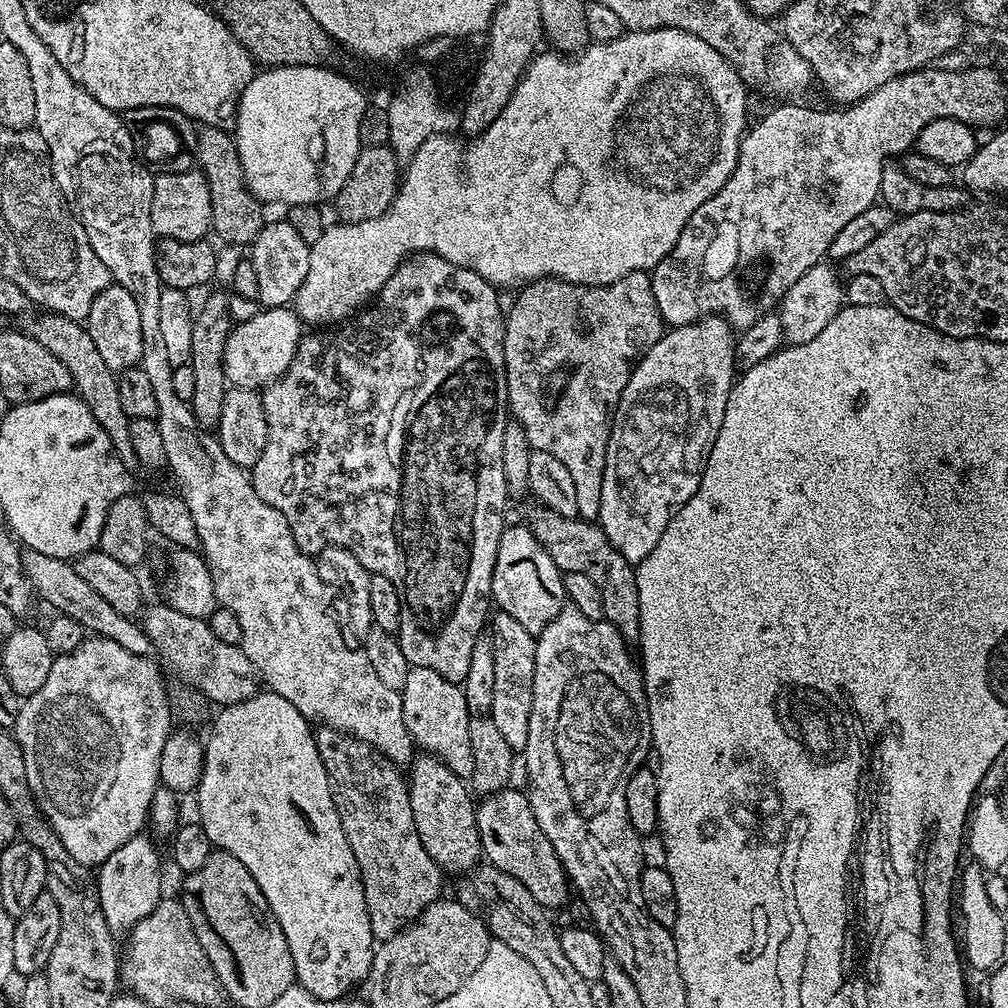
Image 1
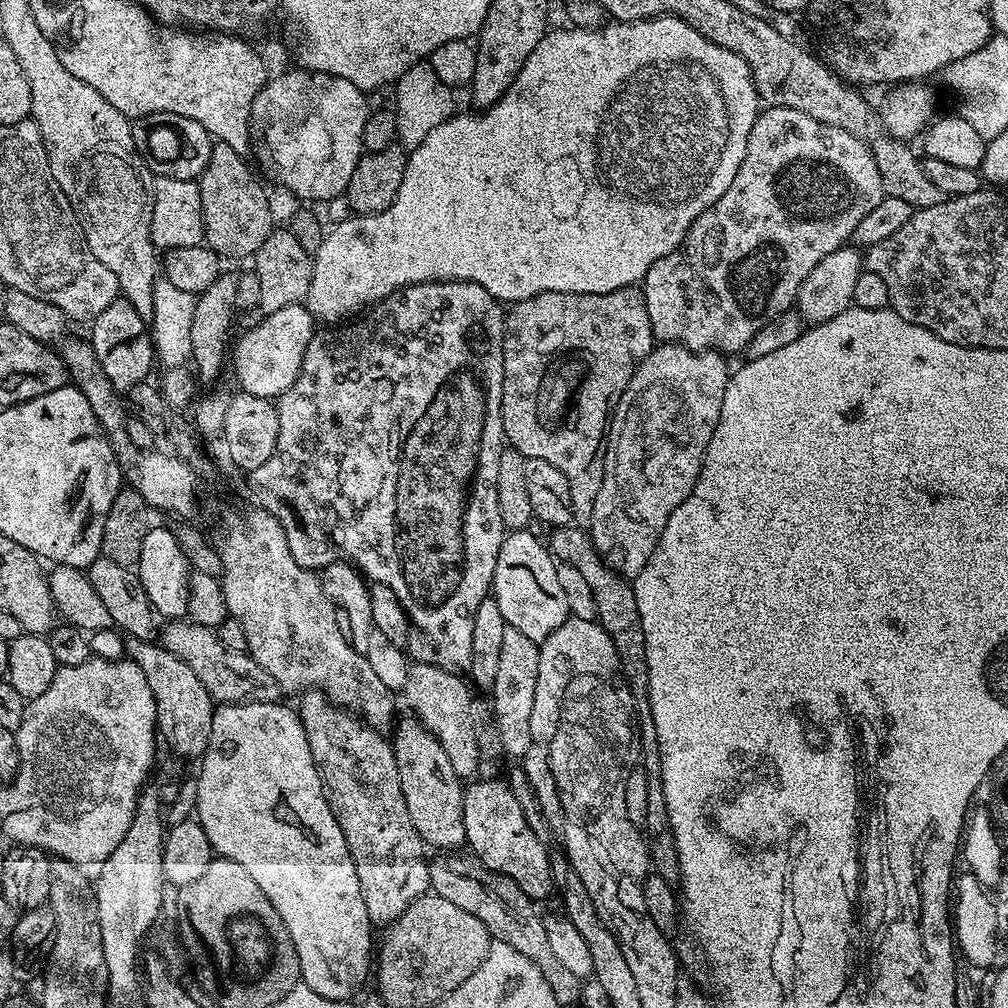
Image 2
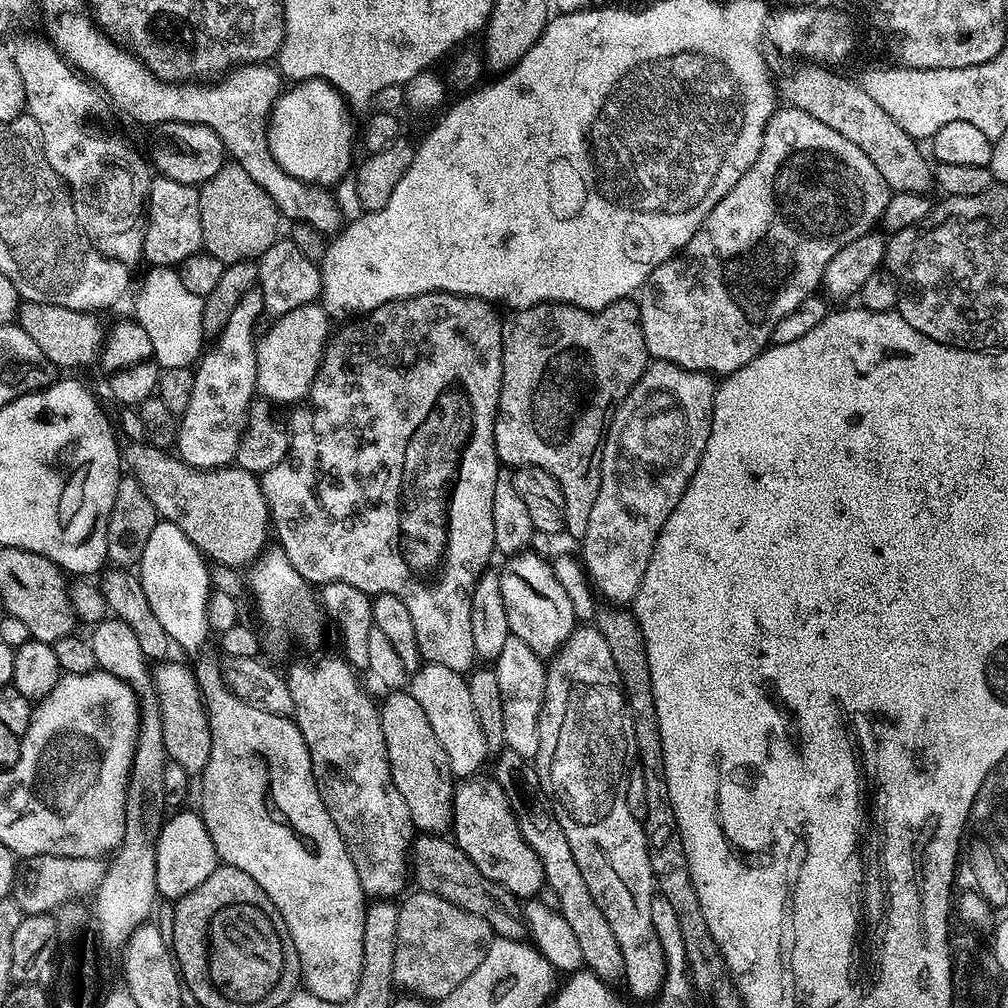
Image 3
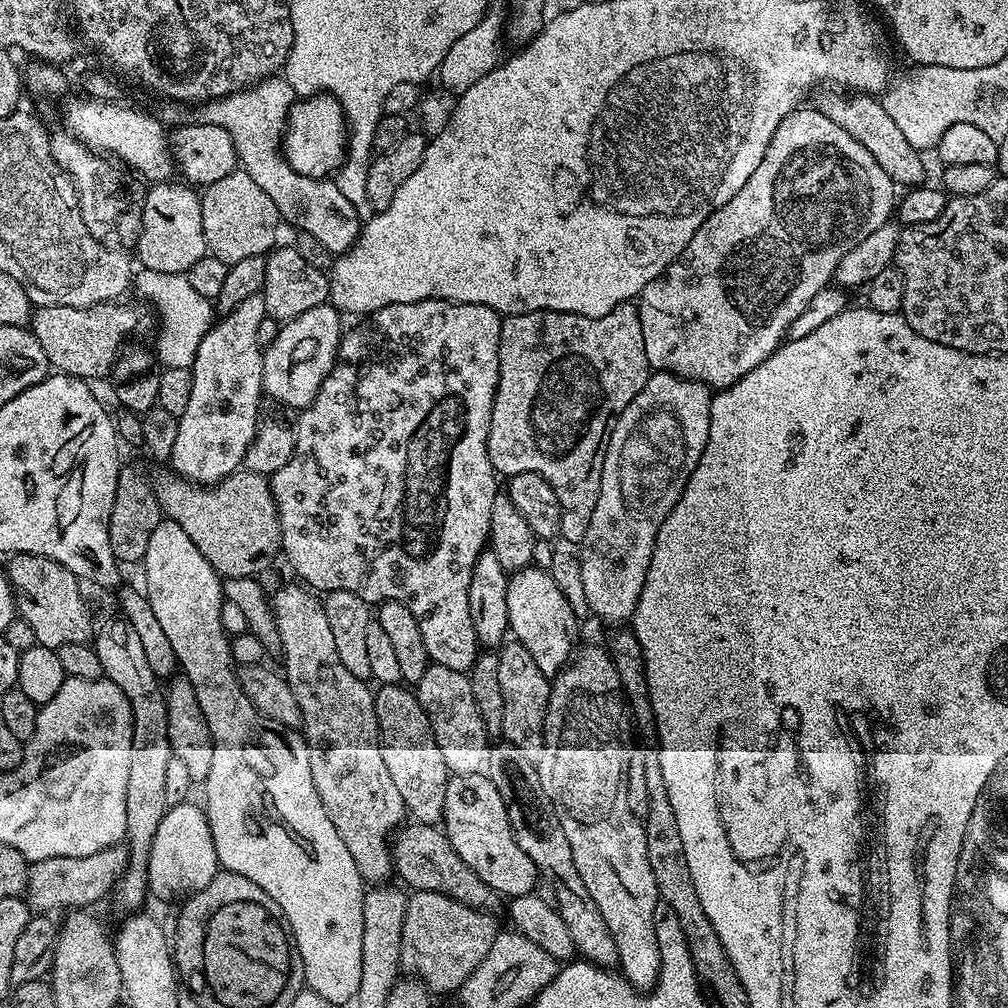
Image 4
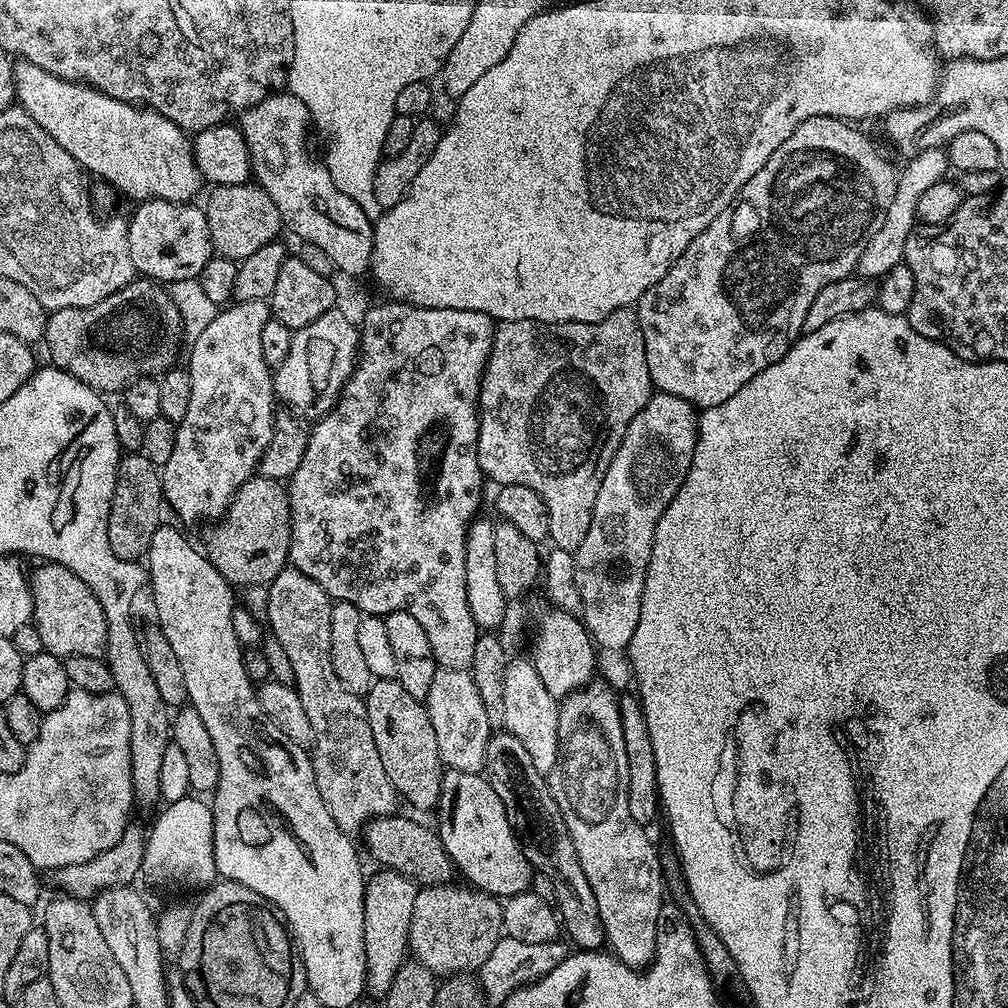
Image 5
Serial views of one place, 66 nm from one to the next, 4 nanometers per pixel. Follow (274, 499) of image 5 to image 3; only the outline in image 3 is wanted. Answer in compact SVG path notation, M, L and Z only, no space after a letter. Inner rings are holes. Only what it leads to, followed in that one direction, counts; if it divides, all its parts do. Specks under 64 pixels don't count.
M150 442L125 443L122 448L122 464L138 482L138 486L146 490L146 498L154 502L157 517L160 520L169 520L174 526L178 526L178 530L182 530L182 534L186 534L186 538L190 538L190 542L194 542L196 549L209 561L224 563L226 566L240 570L255 560L269 543L268 503L260 489L259 479L253 473L235 466L211 470L192 468L184 463L179 455L162 448L155 448Z

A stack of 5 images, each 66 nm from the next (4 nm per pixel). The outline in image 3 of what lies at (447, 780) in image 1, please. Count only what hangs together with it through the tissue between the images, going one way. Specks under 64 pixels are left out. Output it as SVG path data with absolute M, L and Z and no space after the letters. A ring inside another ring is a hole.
M392 690L387 695L384 704L382 700L379 705L380 725L394 786L398 786L398 794L406 802L406 810L410 810L413 829L424 834L447 833L452 826L454 777L446 750L442 750L442 742L438 742L426 713L411 691Z

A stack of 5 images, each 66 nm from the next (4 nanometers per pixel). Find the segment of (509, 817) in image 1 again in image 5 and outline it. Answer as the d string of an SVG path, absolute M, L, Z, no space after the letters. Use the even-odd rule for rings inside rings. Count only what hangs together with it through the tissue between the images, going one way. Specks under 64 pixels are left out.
M448 768L440 791L440 841L455 871L465 876L471 887L497 898L507 898L531 889L534 869L520 849L514 830L506 818L502 798L494 794L483 775Z

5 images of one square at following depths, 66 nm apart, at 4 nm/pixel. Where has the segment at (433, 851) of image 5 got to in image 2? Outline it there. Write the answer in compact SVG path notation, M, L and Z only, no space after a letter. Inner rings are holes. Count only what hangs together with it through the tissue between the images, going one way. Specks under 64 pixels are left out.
M436 854L428 860L430 874L429 889L435 895L446 898L446 902L454 902L466 914L474 914L482 926L492 935L493 940L506 942L506 946L514 946L518 954L526 954L530 962L542 970L542 978L550 982L550 990L554 990L557 1005L576 1004L582 1000L582 981L575 976L550 950L550 942L546 939L544 916L537 905L524 893L509 876L490 870L481 860L471 854Z

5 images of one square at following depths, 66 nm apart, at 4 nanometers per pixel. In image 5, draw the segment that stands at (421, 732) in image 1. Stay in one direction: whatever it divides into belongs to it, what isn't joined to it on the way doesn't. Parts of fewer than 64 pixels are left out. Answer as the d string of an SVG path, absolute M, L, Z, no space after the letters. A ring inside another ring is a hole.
M437 667L434 682L430 682L426 707L430 726L434 726L434 738L438 738L438 754L445 765L463 772L483 773L488 739L494 730L486 718L486 706L482 706L471 671Z

